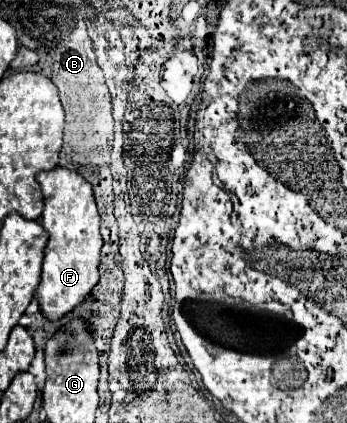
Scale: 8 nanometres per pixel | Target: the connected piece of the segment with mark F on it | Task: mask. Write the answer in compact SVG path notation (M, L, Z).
M54 168L40 172L36 178L44 194L44 212L40 216L40 224L48 234L48 242L44 248L40 284L34 292L34 298L40 304L40 312L54 322L82 304L98 284L98 262L102 248L100 216L92 186L80 174L66 168Z

